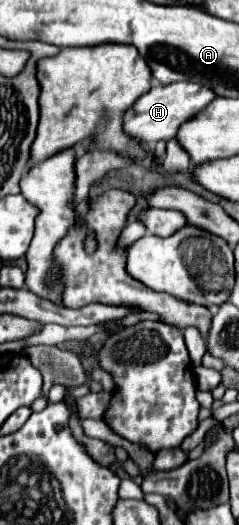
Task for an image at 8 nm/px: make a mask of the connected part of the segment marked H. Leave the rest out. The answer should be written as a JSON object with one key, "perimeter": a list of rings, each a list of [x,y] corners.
{"perimeter":[[[169,84],[169,86],[153,86],[141,100],[137,100],[125,114],[125,132],[135,136],[141,142],[155,144],[159,140],[171,140],[177,136],[177,128],[185,124],[185,120],[191,120],[209,100],[217,98],[215,92],[209,92],[209,88],[199,84]]]}

